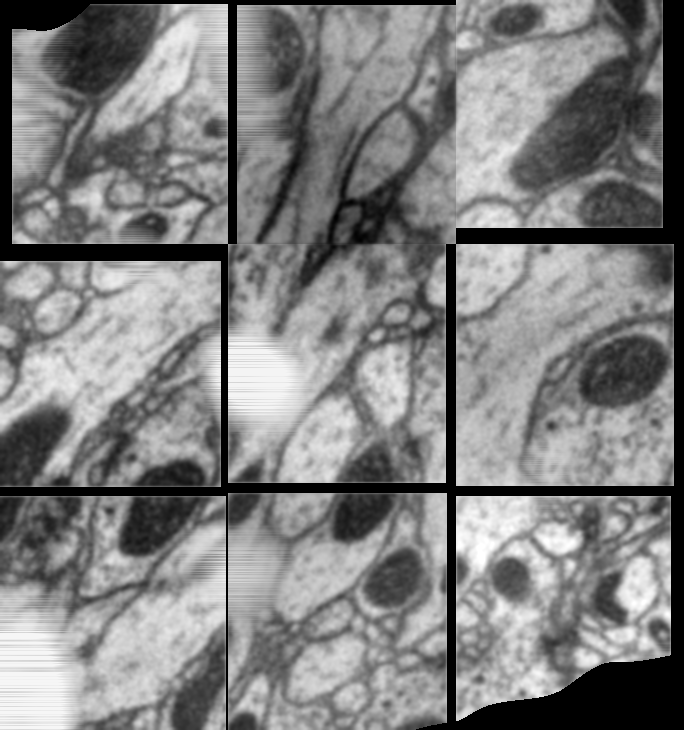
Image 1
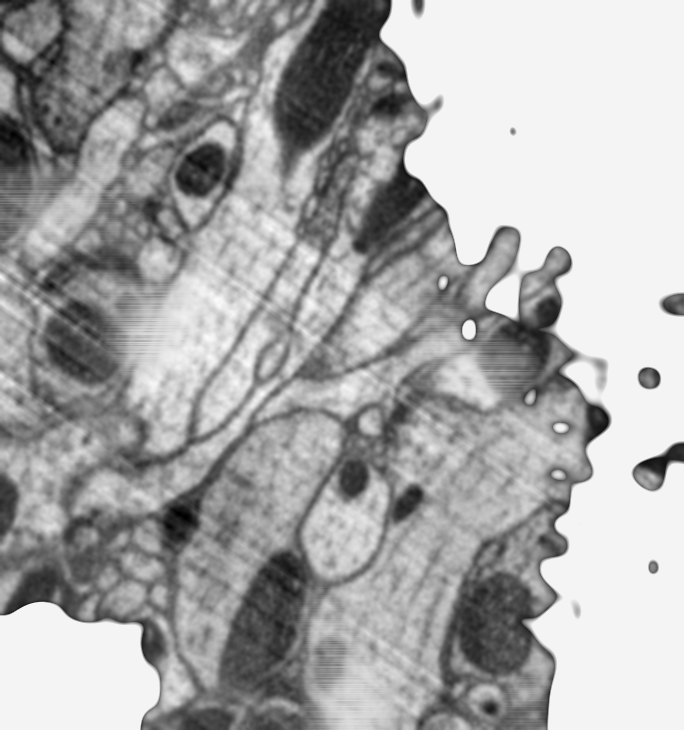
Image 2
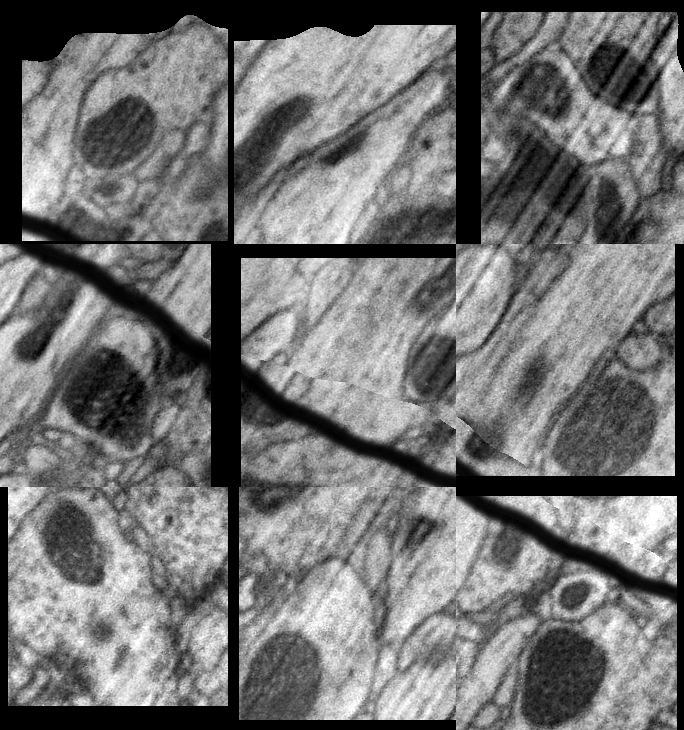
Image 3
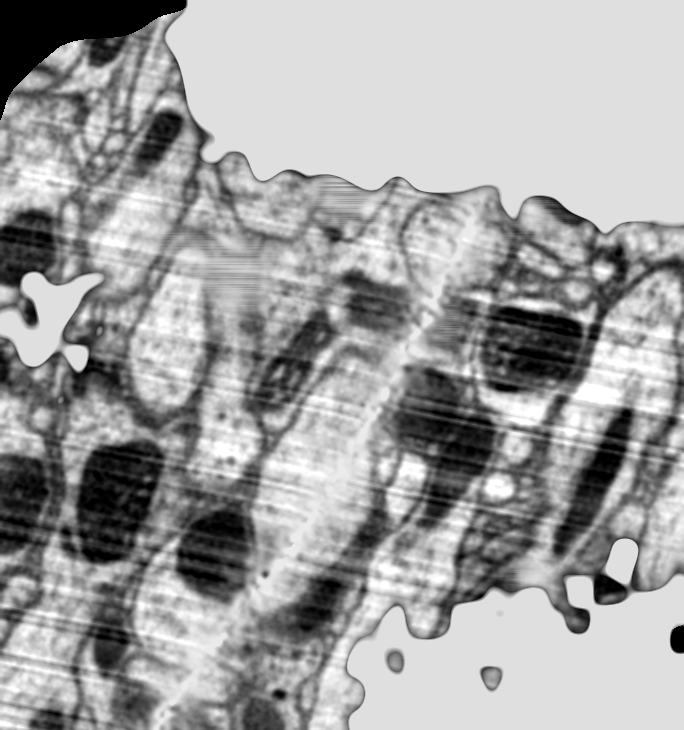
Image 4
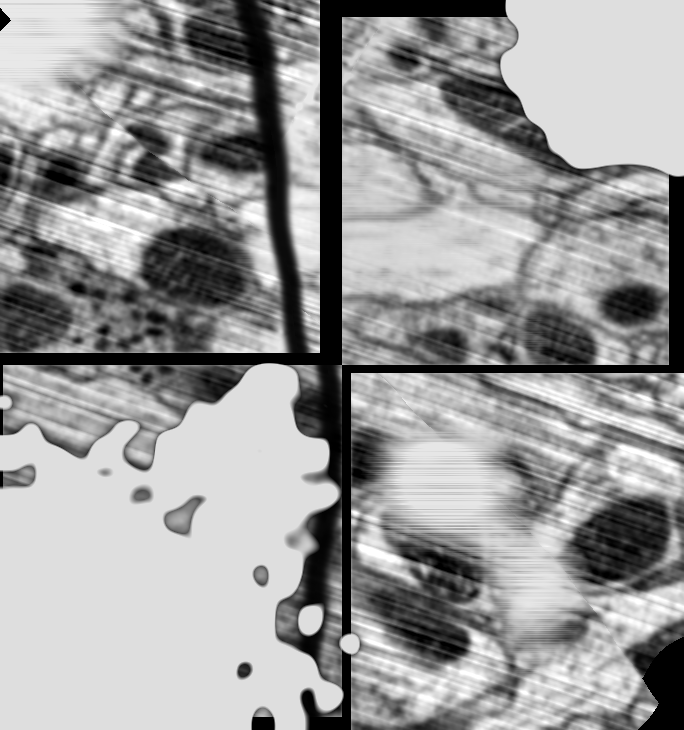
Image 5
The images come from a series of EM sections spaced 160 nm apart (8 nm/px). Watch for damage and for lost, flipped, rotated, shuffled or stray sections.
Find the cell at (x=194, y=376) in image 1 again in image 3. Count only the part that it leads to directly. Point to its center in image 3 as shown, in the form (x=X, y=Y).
(x=273, y=336)

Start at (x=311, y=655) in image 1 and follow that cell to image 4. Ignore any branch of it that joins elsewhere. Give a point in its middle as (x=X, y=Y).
(x=129, y=216)

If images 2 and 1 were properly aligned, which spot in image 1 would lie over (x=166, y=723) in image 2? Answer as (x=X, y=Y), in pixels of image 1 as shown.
(x=629, y=5)

